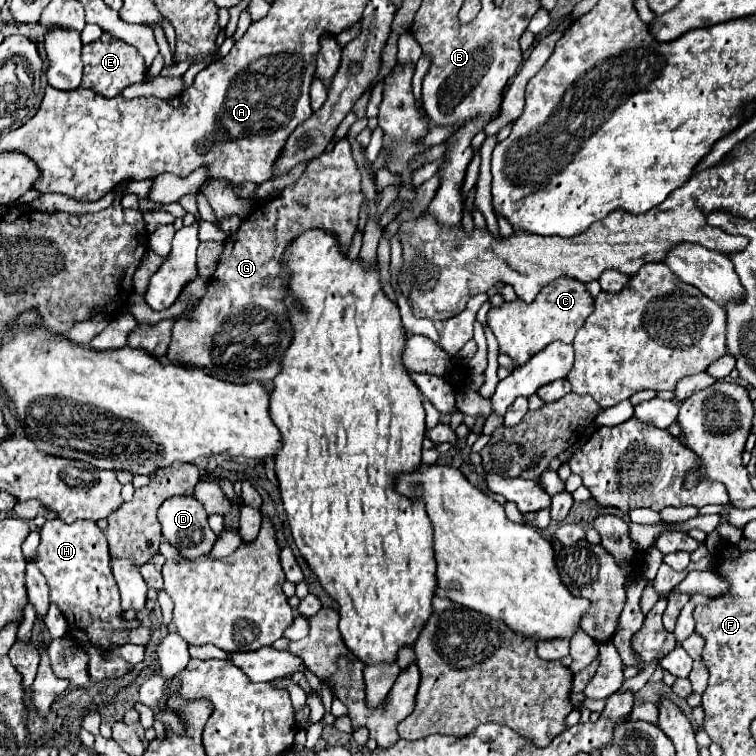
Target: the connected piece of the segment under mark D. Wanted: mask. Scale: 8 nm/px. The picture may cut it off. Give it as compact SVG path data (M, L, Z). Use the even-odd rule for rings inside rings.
M169 497L159 507L157 517L163 527L163 537L177 547L181 557L197 559L213 549L217 535L211 531L207 513L195 497Z

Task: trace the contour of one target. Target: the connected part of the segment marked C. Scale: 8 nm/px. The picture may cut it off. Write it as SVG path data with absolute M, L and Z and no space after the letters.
M563 275L561 279L549 283L531 303L515 299L511 303L503 303L501 307L491 307L487 313L487 323L497 337L499 351L507 353L515 361L515 365L521 367L535 353L539 353L553 341L573 343L575 333L585 323L591 311L593 311L593 297L587 293L585 283Z

